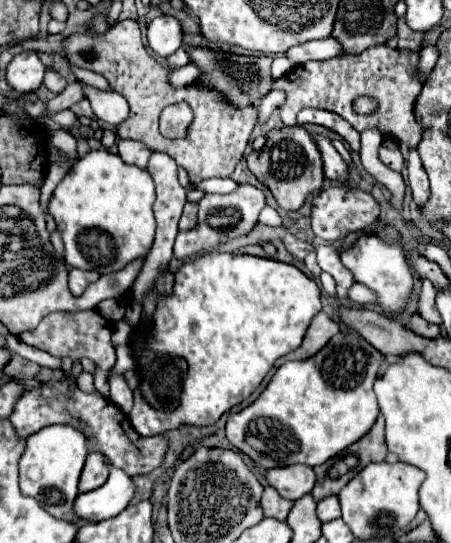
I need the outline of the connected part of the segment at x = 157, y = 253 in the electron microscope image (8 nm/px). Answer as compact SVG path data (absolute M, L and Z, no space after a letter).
M158 152L150 156L148 168L146 168L150 172L154 184L156 184L156 202L152 206L154 216L156 216L156 240L154 240L154 246L152 246L150 254L146 256L146 262L144 262L138 278L136 278L136 282L132 286L134 298L138 302L142 302L144 294L154 288L156 278L160 276L160 272L168 266L168 262L172 258L172 246L174 246L174 240L176 240L176 234L178 234L178 220L180 220L182 208L186 204L186 190L180 186L178 178L176 178L176 168L178 168L176 162L168 154L158 154Z

